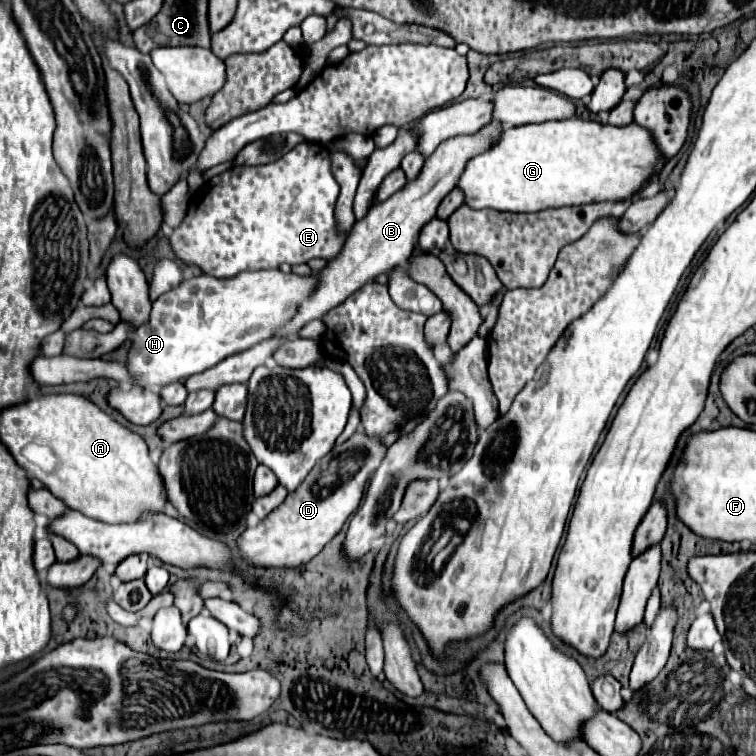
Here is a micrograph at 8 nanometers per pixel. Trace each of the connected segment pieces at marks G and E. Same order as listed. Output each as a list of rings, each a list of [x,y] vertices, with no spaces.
[[[565,118],[501,130],[497,142],[473,156],[457,182],[469,208],[535,212],[545,206],[629,200],[647,176],[663,168],[651,134],[629,124],[625,128],[593,120]]]
[[[301,142],[297,144],[293,150],[289,150],[285,156],[281,156],[279,160],[271,162],[271,164],[263,164],[263,166],[241,166],[233,170],[233,178],[225,178],[225,172],[207,180],[201,186],[201,192],[197,190],[197,194],[191,196],[189,202],[189,212],[183,220],[183,224],[171,232],[171,246],[177,254],[177,258],[185,264],[197,264],[205,274],[215,276],[215,278],[233,278],[235,274],[241,274],[245,270],[277,270],[281,264],[305,264],[313,258],[335,258],[335,254],[339,254],[345,238],[339,238],[339,234],[335,234],[335,200],[339,194],[339,184],[335,182],[333,174],[331,174],[331,164],[329,164],[329,152],[327,146],[319,146],[319,144],[309,144],[309,142]]]

